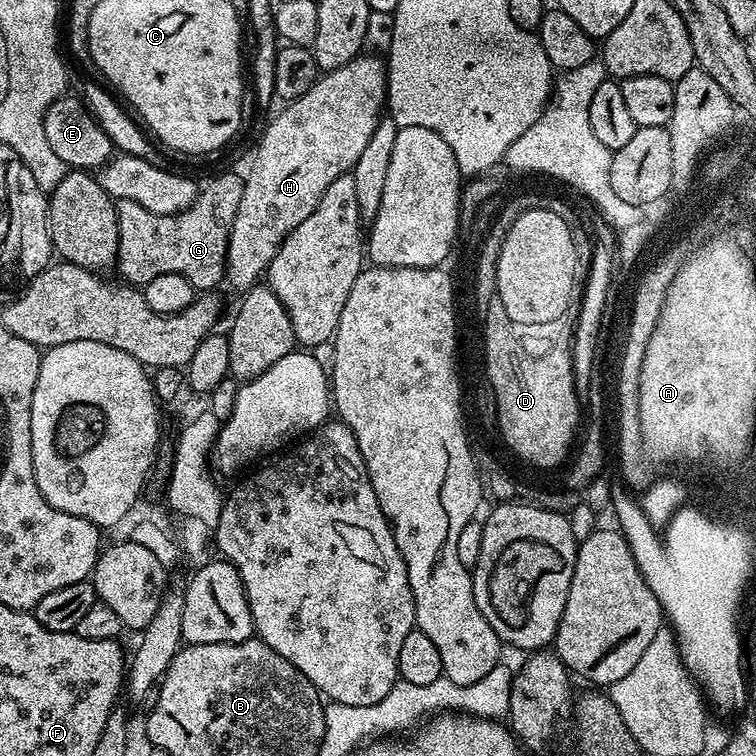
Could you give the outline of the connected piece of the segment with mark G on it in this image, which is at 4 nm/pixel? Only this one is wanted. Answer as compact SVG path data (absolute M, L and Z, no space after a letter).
M224 172L208 185L201 187L196 201L186 210L169 216L154 214L138 202L116 201L118 214L118 254L115 267L132 286L149 284L158 274L182 274L197 290L212 290L226 276L228 263L228 239L234 226L234 214L238 214L238 202L242 202L244 176L236 172Z

